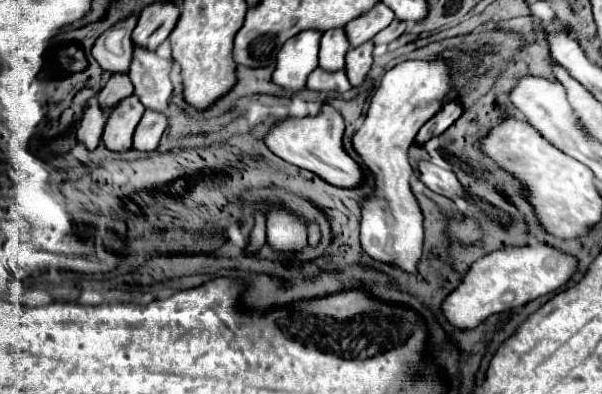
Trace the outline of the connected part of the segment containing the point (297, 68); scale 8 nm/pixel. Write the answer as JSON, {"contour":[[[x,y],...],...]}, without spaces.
{"contour":[[[305,30],[289,38],[277,54],[273,82],[289,92],[307,88],[309,74],[319,68],[319,40],[321,32]]]}

